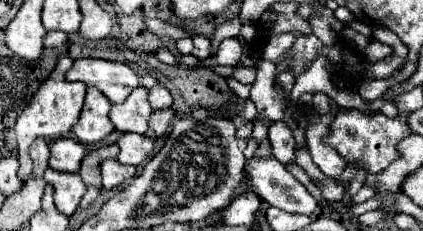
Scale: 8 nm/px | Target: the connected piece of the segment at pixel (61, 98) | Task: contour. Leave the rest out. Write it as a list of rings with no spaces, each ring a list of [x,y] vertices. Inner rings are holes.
[[[62,54],[58,58],[58,64],[54,68],[54,72],[50,74],[50,78],[38,88],[38,92],[32,96],[28,108],[18,116],[16,120],[16,138],[18,138],[18,160],[20,160],[20,168],[18,168],[18,176],[20,180],[28,180],[28,176],[32,174],[32,162],[30,162],[30,144],[36,138],[44,138],[46,142],[54,142],[58,138],[64,138],[72,132],[76,120],[80,120],[80,112],[82,112],[82,104],[84,104],[84,94],[86,94],[86,86],[82,82],[66,82],[66,72],[72,66],[72,58],[68,54]]]

